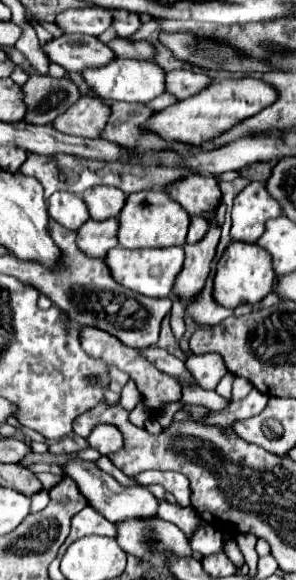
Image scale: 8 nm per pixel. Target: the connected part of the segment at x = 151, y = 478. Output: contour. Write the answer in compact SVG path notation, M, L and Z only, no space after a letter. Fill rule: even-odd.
M147 470L141 472L141 476L135 478L141 484L161 484L167 492L171 492L179 506L191 506L191 490L189 480L179 472L159 472L159 470Z

